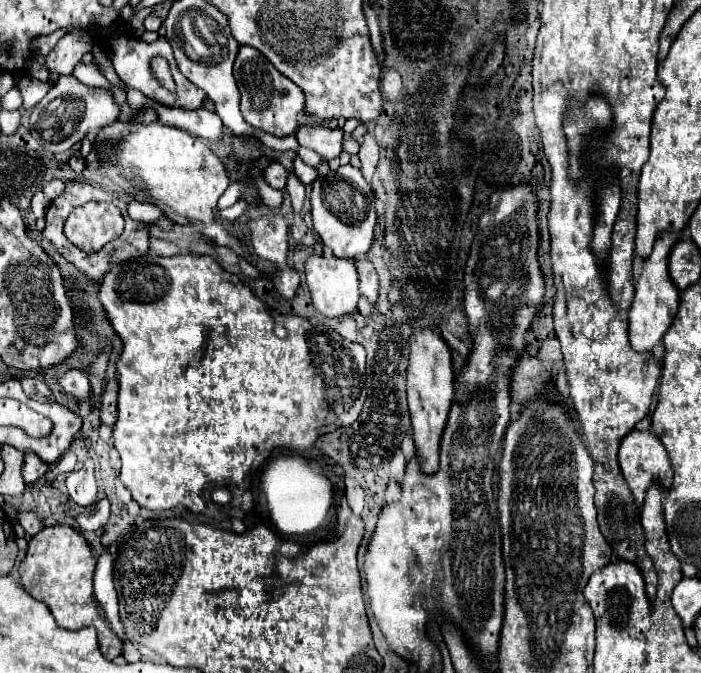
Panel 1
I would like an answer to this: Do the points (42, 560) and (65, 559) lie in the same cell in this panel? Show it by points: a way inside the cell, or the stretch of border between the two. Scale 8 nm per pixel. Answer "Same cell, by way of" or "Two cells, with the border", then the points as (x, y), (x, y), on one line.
Same cell, by way of (49, 559)

